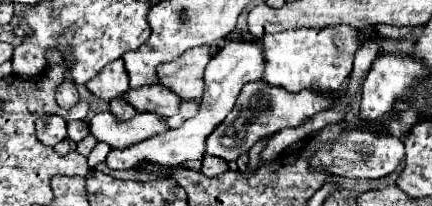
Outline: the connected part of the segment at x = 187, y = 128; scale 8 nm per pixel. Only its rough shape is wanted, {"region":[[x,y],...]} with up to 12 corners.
{"region":[[226,42],[204,70],[200,110],[124,150],[112,170],[202,160],[206,138],[246,82],[264,74],[260,42]]}

